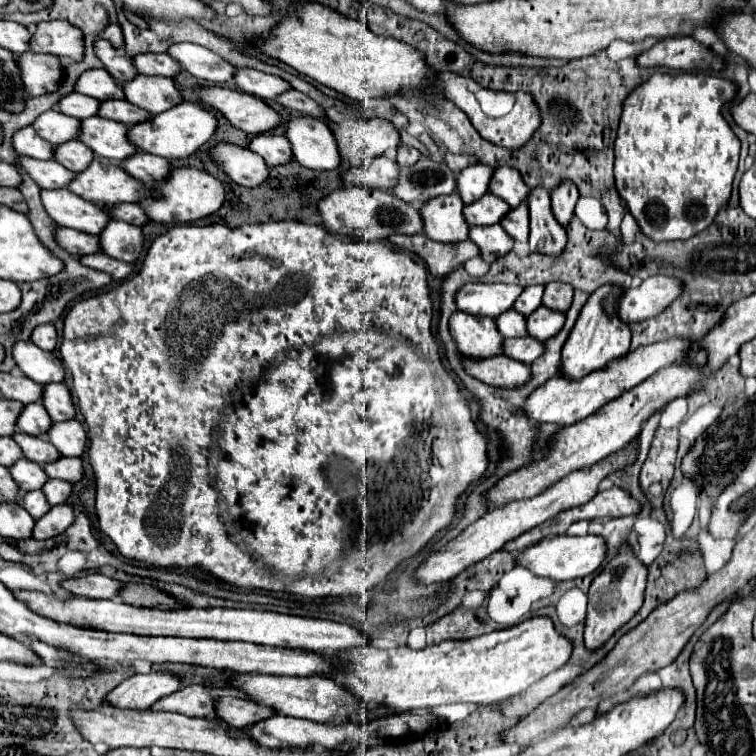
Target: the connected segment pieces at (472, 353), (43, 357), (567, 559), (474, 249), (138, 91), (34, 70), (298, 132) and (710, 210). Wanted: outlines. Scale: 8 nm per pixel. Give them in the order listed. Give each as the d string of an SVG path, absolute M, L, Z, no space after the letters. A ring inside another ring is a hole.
M455 311L451 321L451 335L459 351L469 359L487 359L503 355L503 335L497 331L493 317L477 317L465 311Z
M23 341L17 343L13 347L13 359L17 363L17 367L33 381L41 383L41 385L49 385L49 383L61 383L65 377L65 369L63 363L57 355L39 349L35 343L31 341Z
M559 535L553 539L545 539L535 547L525 549L519 555L517 563L527 567L531 573L535 573L539 577L549 577L555 581L569 581L569 579L585 577L585 575L591 575L593 571L597 571L601 567L601 563L605 561L605 555L607 555L607 543L599 535L583 535L583 537Z
M415 235L411 249L427 263L431 275L445 277L459 269L467 259L479 255L479 247L473 241L461 243L437 243L423 235Z
M139 75L133 81L125 83L123 89L127 101L153 115L159 115L183 101L181 91L175 87L175 81L165 77Z
M27 51L19 57L19 65L23 73L23 85L31 97L39 97L59 89L63 65L55 55L39 55Z
M317 117L291 119L285 137L291 141L295 159L307 169L333 171L341 165L337 141L323 119Z
M655 73L651 75L645 83L641 83L627 99L623 105L623 115L621 115L621 123L619 123L619 131L617 131L617 139L615 139L615 183L617 183L617 193L619 197L627 203L629 213L635 217L635 221L639 223L641 231L655 243L663 243L663 241L685 241L695 237L697 233L705 231L715 215L719 213L721 207L725 207L729 203L731 197L731 187L733 187L733 177L737 173L737 163L739 163L739 139L735 137L735 133L731 131L731 127L727 125L727 121L721 115L721 109L727 101L731 101L735 97L735 83L719 79L719 77L707 77L707 75L665 75L665 73Z

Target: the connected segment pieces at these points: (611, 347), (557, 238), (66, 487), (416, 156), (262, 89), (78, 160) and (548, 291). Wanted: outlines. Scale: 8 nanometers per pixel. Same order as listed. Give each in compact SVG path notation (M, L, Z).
M603 285L589 295L589 299L563 347L563 377L581 379L581 377L589 375L591 371L603 369L613 357L623 357L629 351L629 343L631 343L629 325L625 325L617 317L617 303L623 293L625 293L625 289L619 285Z
M533 189L533 197L529 197L527 205L531 211L531 251L553 257L561 255L567 245L567 231L561 229L553 217L551 195L545 189Z
M49 479L49 483L43 487L43 493L51 505L61 505L69 499L71 495L71 485L67 481L57 481Z
M401 145L399 151L397 151L397 163L399 165L415 165L415 161L421 159L421 151L413 149L413 147L407 147L407 145Z
M237 69L235 83L241 91L261 97L261 99L275 99L281 93L291 89L291 85L287 81L283 81L281 77L271 75L271 73L263 73L257 69Z
M67 141L65 145L59 145L55 149L55 161L65 165L73 173L79 173L85 171L93 161L93 151L81 141Z
M549 283L545 285L543 305L557 311L567 311L573 303L573 287L569 283Z

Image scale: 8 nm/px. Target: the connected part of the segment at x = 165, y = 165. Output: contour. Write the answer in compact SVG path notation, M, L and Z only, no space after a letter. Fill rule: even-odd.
M139 151L133 157L129 157L129 161L123 161L123 169L131 177L137 177L139 181L143 181L145 185L157 185L169 177L171 163L163 157Z

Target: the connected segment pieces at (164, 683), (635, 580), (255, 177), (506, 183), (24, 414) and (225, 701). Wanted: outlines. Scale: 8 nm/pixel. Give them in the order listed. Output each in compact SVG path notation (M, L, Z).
M135 673L117 685L103 701L119 709L149 709L155 701L167 697L181 687L181 679L171 673Z
M619 549L615 559L603 565L601 575L597 575L589 587L589 605L585 619L585 647L595 651L603 647L643 605L643 591L647 581L647 567L635 559L633 551Z
M219 143L211 149L213 159L219 167L241 187L259 187L269 179L269 167L267 163L253 151L231 145L231 143Z
M499 167L497 173L493 175L493 187L491 193L507 201L511 207L517 207L519 203L527 201L531 187L523 181L521 173L513 167Z
M33 403L33 405L25 405L21 411L21 417L17 421L17 429L21 433L27 435L45 435L51 429L53 421L49 417L49 413L45 413L45 407L41 403Z
M221 697L215 701L215 715L233 727L251 727L273 716L273 710L241 697Z

